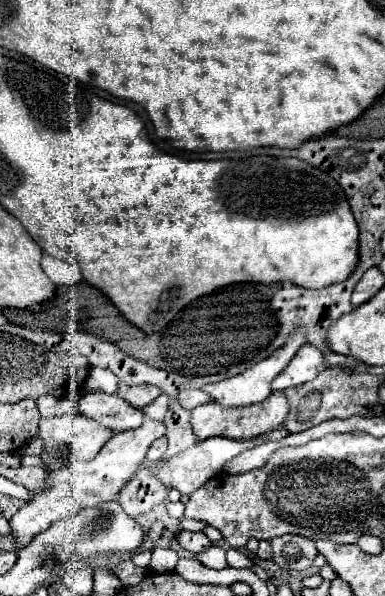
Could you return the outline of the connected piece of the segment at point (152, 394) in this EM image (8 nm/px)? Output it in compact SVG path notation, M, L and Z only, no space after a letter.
M118 384L118 392L120 398L124 398L130 406L134 408L144 408L146 404L150 404L152 400L156 400L160 396L160 390L156 390L156 386L126 386L126 384Z

